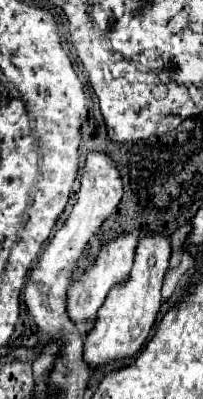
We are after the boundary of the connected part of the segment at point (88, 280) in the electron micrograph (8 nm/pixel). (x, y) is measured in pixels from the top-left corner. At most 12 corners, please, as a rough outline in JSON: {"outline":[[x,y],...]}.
{"outline":[[139,232],[101,246],[69,290],[71,322],[89,334],[109,290],[129,278]]}

